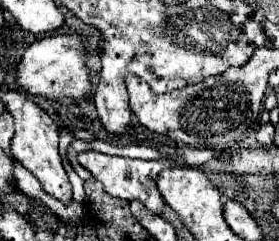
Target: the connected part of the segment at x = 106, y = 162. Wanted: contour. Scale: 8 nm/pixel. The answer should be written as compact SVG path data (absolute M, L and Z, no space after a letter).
M84 151L78 153L78 163L82 167L86 167L94 179L98 179L104 185L104 191L108 195L114 195L118 199L138 199L142 201L150 211L154 213L162 213L164 207L164 199L156 189L156 177L160 171L172 167L172 161L160 159L160 161L140 161L140 159L124 159L124 157L112 157L112 155L104 155L100 151Z

